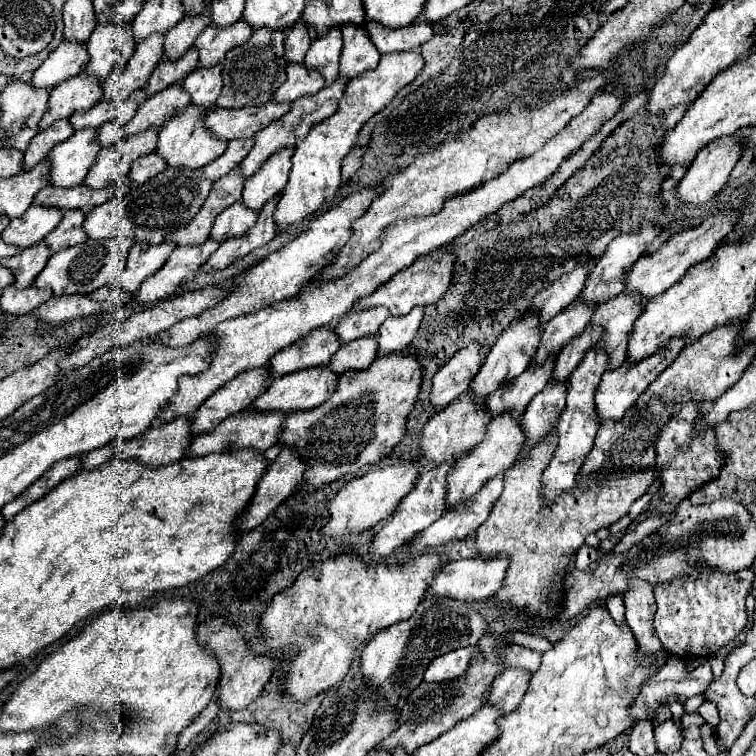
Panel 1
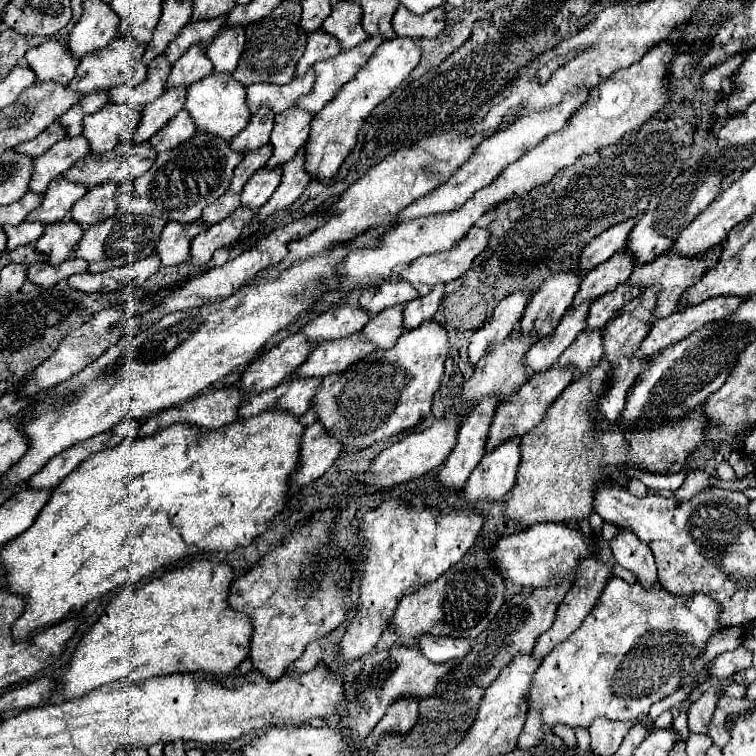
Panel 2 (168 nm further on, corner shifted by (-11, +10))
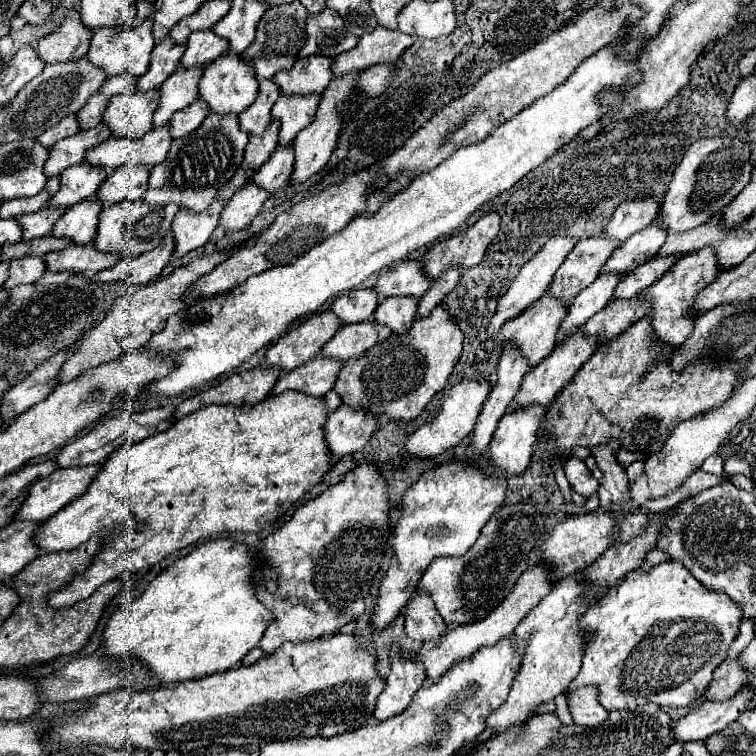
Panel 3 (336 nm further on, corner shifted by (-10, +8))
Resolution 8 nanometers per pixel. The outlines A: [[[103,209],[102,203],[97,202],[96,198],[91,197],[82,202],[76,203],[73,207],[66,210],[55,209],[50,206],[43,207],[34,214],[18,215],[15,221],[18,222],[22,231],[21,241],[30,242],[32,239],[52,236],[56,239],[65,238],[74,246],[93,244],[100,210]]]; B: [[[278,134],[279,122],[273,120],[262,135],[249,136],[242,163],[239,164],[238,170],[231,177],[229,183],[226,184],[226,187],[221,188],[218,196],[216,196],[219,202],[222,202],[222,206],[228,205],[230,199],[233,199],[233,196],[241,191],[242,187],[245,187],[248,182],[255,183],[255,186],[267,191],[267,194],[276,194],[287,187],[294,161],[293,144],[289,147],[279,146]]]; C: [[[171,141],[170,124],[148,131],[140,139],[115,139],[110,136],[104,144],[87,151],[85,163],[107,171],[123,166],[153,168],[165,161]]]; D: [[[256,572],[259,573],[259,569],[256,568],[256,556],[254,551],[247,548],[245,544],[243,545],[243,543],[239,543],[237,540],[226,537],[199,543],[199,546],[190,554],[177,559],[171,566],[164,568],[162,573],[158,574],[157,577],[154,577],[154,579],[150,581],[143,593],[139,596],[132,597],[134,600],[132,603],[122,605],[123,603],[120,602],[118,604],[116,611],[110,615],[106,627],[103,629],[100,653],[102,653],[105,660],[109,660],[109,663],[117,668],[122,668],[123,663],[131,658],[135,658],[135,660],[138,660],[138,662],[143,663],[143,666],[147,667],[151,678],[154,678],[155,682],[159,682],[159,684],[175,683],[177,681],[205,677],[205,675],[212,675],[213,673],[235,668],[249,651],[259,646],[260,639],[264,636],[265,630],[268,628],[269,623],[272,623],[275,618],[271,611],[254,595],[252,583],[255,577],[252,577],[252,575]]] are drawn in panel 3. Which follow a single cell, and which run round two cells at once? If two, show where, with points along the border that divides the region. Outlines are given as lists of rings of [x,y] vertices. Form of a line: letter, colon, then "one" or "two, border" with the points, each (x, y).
A: two, border (64, 210), (53, 224), (50, 231), (51, 235)
B: two, border (278, 146), (255, 172), (250, 179), (251, 181)
C: one
D: one

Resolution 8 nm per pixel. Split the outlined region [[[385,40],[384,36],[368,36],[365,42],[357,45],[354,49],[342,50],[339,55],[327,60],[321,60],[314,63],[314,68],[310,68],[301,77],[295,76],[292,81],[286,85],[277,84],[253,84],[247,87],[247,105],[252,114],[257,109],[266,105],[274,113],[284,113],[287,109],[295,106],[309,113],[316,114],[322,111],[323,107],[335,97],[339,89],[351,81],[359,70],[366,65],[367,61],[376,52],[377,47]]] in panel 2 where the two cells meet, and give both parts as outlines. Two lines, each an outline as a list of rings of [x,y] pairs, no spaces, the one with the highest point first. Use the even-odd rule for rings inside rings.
[[[368,36],[354,49],[342,50],[339,55],[314,63],[316,73],[313,90],[300,97],[295,107],[316,114],[335,97],[339,89],[351,81],[385,40],[384,36]]]
[[[310,68],[301,77],[295,76],[286,85],[253,84],[247,87],[247,105],[252,114],[266,105],[274,113],[284,113],[295,106],[300,97],[313,90],[316,73]]]

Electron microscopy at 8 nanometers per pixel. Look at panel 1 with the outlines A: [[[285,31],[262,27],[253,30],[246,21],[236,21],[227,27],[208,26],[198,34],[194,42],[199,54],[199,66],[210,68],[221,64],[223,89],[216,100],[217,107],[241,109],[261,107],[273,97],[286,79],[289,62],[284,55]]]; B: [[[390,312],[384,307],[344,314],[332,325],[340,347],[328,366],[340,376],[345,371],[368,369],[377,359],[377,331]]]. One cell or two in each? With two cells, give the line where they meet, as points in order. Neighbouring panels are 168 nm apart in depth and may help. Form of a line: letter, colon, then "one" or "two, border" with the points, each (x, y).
A: two, border (253, 30), (249, 39), (233, 47), (224, 56), (221, 63)
B: two, border (376, 334), (361, 336), (340, 344)

